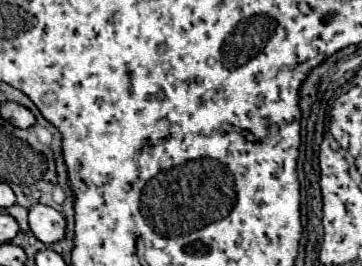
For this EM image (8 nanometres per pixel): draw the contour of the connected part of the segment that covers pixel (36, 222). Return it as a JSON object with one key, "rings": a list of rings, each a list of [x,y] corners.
{"rings":[[[37,204],[29,210],[29,226],[31,226],[31,232],[43,244],[55,244],[65,238],[67,220],[59,210],[45,204]]]}

